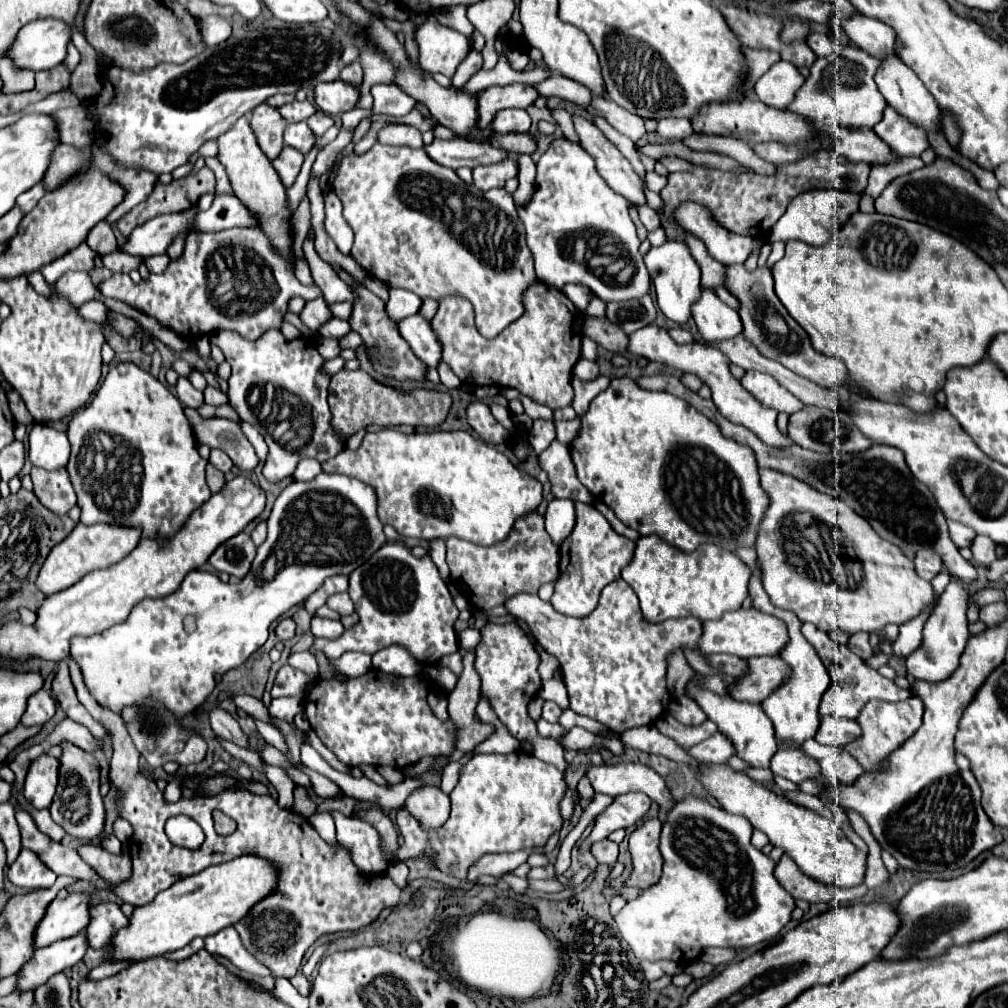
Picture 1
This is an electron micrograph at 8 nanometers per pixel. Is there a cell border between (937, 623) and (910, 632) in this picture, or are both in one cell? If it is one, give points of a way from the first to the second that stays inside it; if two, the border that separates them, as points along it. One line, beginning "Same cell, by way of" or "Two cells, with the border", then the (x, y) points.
Two cells, with the border (906, 659), (922, 643), (923, 629), (935, 607), (933, 604)

